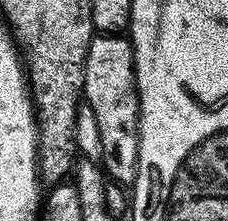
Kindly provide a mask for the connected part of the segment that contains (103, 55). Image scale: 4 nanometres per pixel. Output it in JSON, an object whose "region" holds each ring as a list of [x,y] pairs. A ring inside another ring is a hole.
{"region":[[[98,35],[88,47],[84,71],[84,101],[92,107],[100,127],[100,162],[107,178],[122,186],[133,186],[138,174],[138,84],[134,74],[134,46],[122,35]]]}

